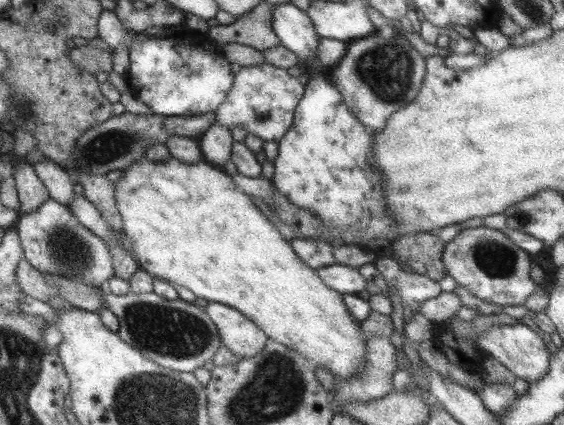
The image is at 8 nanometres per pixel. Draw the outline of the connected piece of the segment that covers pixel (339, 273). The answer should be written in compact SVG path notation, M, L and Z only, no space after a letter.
M333 263L316 268L315 272L325 286L336 290L339 295L358 294L366 288L366 280L356 267Z

